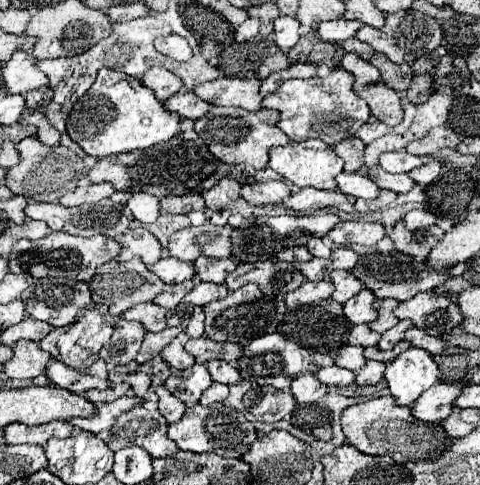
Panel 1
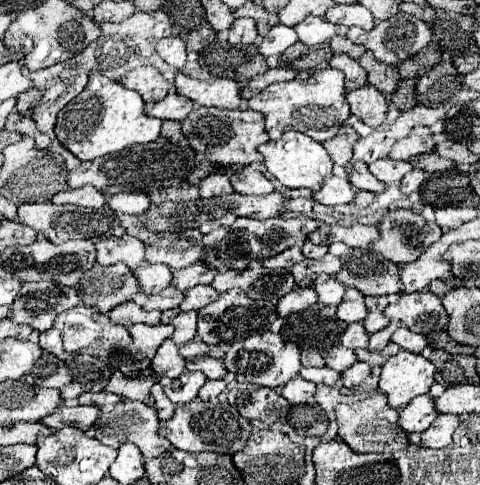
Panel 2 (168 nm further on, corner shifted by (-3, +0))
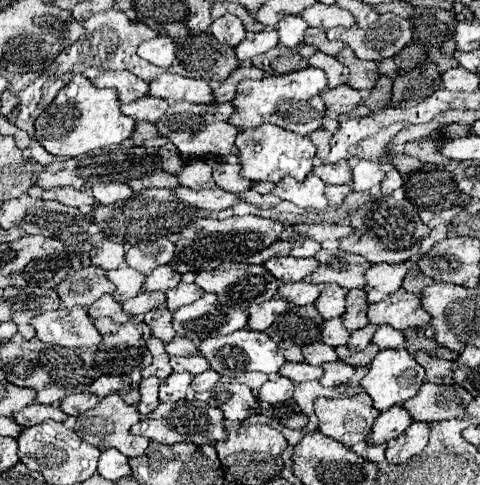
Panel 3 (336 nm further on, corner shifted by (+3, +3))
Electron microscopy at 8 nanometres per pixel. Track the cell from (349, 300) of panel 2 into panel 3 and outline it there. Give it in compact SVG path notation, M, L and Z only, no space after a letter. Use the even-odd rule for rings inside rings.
M323 284L323 286L319 286L319 290L321 290L321 294L315 302L317 312L325 320L341 316L341 312L345 312L345 290L337 284Z

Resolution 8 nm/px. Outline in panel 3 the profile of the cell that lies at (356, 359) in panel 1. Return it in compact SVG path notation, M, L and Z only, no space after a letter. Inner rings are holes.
M311 342L311 344L305 344L301 346L301 352L305 356L305 362L313 364L313 366L321 366L325 362L335 362L337 360L337 354L335 354L335 348L329 348L327 344L323 342Z

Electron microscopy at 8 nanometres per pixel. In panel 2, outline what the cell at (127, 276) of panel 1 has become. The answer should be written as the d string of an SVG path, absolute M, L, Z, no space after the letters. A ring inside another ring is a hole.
M115 263L109 267L91 267L91 271L87 271L77 283L77 291L83 305L91 305L103 313L109 313L117 305L139 295L141 285L125 263Z

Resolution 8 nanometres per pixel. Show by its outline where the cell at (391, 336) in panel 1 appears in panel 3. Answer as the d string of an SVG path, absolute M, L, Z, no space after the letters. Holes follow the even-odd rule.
M367 324L365 328L361 330L355 330L349 334L349 342L347 342L347 348L355 348L355 350L363 350L369 342L371 342L371 336L373 332L377 330L377 326L373 324Z

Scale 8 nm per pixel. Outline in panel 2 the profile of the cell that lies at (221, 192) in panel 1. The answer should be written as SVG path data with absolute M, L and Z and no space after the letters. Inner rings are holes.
M213 173L213 175L205 177L199 183L199 195L201 195L201 199L211 199L211 197L233 193L233 191L235 189L233 189L229 177L227 175L221 175L221 173Z

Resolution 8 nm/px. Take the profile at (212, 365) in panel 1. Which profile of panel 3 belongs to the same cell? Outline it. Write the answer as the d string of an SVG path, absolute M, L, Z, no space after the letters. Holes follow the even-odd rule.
M191 356L191 358L171 358L173 372L189 372L189 374L201 374L209 368L209 362L203 356Z

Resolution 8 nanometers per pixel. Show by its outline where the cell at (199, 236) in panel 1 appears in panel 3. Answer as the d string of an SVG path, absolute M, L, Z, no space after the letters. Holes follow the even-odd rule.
M159 238L155 242L141 242L131 246L125 254L125 262L127 266L149 274L155 266L167 264L171 256L173 256L173 242L169 238Z

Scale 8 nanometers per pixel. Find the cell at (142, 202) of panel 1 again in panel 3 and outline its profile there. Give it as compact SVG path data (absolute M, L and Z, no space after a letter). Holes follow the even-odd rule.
M97 184L91 188L99 204L115 204L121 198L129 198L133 190L127 184Z

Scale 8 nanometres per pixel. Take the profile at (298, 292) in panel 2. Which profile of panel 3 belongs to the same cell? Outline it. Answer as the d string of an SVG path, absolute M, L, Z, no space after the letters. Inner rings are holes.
M271 298L269 302L247 308L247 328L255 332L265 332L275 322L275 318L287 310L287 306L287 300Z

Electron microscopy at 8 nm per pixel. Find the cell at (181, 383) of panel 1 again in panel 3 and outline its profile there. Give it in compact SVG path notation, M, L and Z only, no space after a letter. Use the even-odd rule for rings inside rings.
M181 372L181 374L171 374L169 378L161 380L159 384L159 400L161 402L175 402L185 398L185 390L191 384L191 374Z

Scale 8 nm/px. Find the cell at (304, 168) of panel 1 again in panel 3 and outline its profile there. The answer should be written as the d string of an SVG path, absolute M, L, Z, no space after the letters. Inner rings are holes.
M261 124L255 128L239 130L235 144L239 148L241 176L251 182L259 180L277 182L281 176L293 176L295 180L305 180L305 176L311 174L315 146L307 136L299 136L295 132L283 130L273 124Z

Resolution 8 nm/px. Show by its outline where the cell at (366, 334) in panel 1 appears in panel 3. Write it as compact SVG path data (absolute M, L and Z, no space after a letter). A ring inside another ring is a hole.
M331 318L331 320L325 320L323 322L323 328L321 328L321 340L327 344L327 346L341 346L341 344L347 344L347 336L349 332L345 332L345 326L341 324L341 318Z

